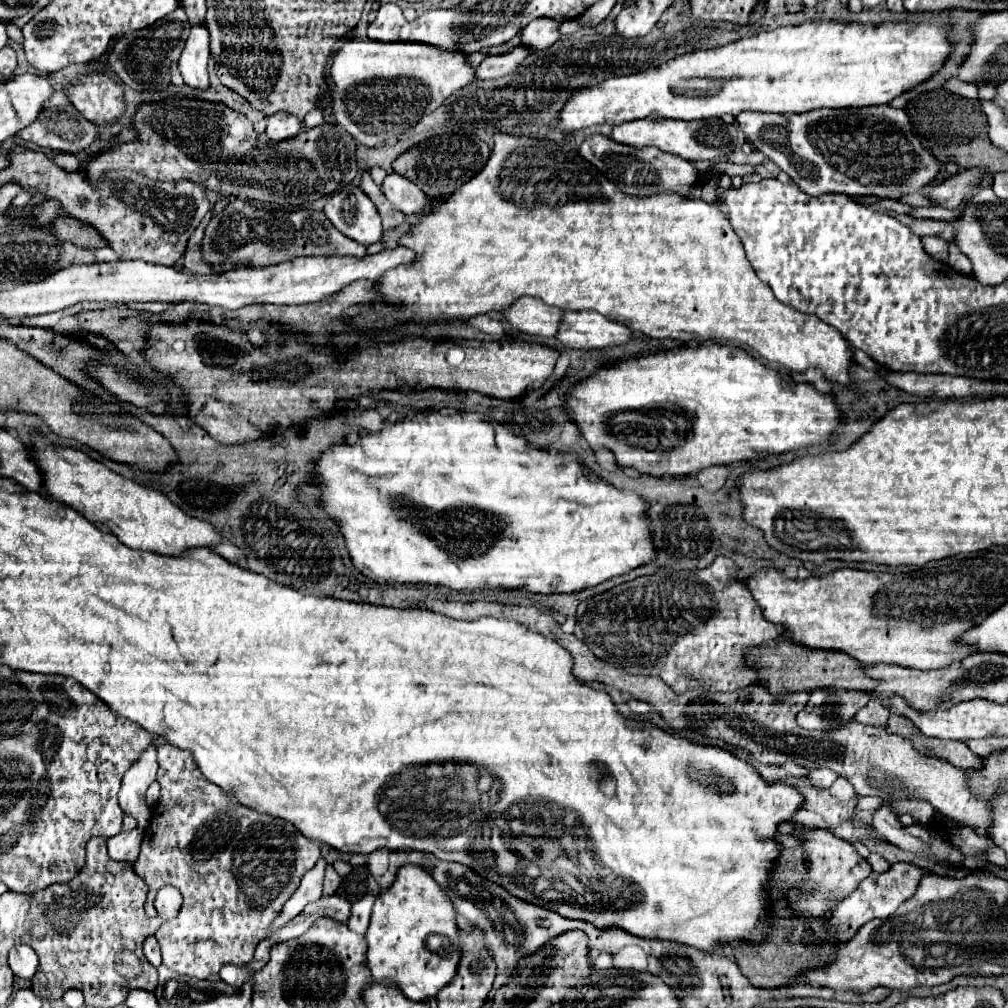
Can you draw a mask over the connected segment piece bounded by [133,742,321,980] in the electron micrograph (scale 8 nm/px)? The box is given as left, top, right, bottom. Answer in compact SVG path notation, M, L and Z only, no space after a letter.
M159 742L155 748L159 762L157 782L161 784L161 796L153 808L153 818L143 838L141 854L135 860L133 868L149 886L145 902L147 916L157 914L153 902L159 888L175 886L183 894L183 906L179 914L161 924L161 928L155 932L163 964L179 974L195 976L201 980L219 974L223 964L245 968L251 964L257 944L267 936L275 918L281 914L283 904L299 888L303 874L321 856L321 848L317 842L305 838L291 822L261 816L251 808L241 806L239 802L235 804L223 790L203 778L191 754L185 750L167 742Z

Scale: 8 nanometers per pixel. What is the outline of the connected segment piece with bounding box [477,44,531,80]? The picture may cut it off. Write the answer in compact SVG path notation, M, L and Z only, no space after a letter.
M523 44L515 46L511 52L507 54L499 54L499 56L487 56L479 66L477 66L477 78L479 80L491 80L491 78L499 78L499 76L507 76L509 72L515 72L515 68L523 62L523 58L531 54L531 50L523 48Z

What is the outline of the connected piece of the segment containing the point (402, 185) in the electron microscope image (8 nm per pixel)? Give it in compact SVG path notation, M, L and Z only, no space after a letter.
M389 174L381 190L387 200L407 216L419 216L431 204L429 196L417 184L399 174Z

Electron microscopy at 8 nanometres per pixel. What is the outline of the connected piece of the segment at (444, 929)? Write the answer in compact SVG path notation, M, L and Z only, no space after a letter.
M417 864L399 868L395 882L373 904L371 924L365 932L367 966L375 980L393 980L411 1000L435 996L449 984L459 964L457 912L439 884Z

